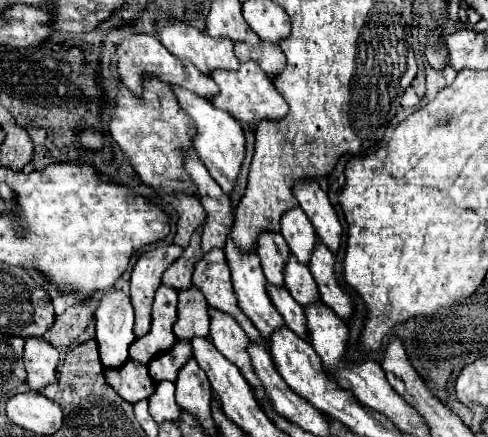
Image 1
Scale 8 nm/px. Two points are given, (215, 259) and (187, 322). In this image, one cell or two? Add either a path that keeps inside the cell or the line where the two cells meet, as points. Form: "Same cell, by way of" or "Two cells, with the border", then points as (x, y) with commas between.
Two cells, with the border (193, 286), (196, 287), (196, 289), (199, 289), (204, 294), (205, 300), (208, 302), (209, 308)

